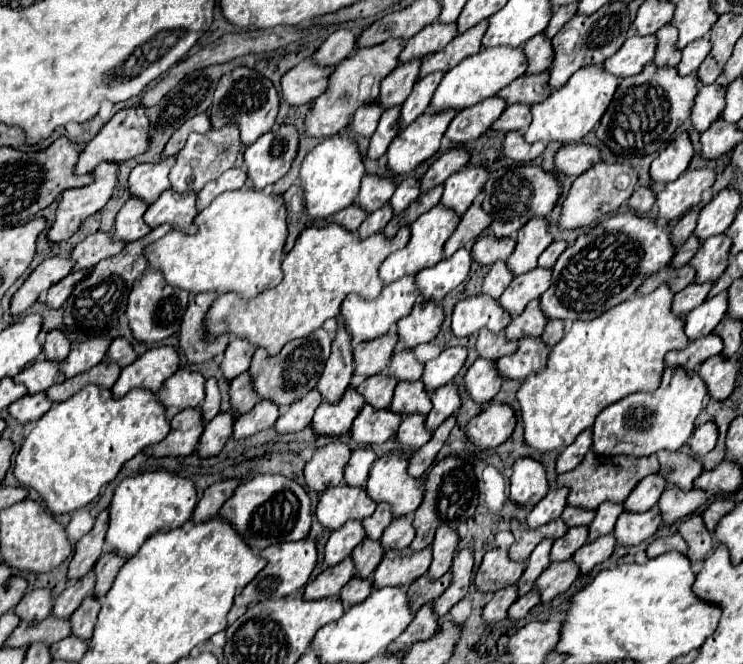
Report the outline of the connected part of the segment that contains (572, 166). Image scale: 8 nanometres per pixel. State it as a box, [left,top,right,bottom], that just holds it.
[554,144,600,176]

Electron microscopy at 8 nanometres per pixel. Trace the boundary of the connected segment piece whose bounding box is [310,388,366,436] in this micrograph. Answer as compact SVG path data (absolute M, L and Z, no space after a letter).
M348 388L338 404L322 402L310 422L310 428L318 436L342 436L350 432L350 426L364 406L364 398Z

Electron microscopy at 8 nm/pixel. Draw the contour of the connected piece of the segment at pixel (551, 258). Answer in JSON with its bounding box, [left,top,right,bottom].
[538,240,568,268]

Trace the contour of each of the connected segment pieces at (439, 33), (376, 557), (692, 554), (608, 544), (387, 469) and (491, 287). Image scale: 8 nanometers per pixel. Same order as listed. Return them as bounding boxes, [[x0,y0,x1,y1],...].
[[398,22,456,64],[352,538,384,578],[678,514,712,562],[572,534,616,574],[366,452,422,516],[482,262,512,300]]

